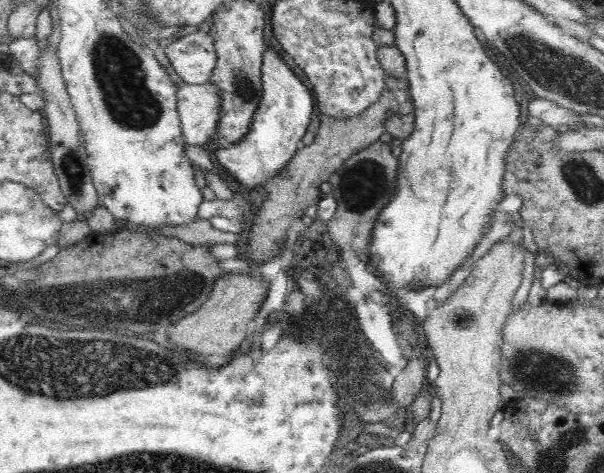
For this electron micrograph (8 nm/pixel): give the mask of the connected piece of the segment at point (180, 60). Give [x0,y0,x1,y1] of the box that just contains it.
[164,31,218,84]

